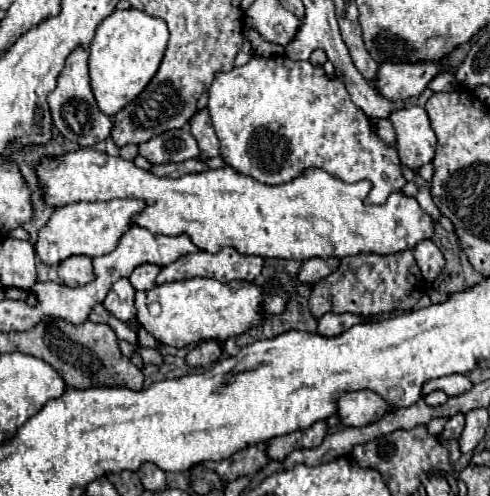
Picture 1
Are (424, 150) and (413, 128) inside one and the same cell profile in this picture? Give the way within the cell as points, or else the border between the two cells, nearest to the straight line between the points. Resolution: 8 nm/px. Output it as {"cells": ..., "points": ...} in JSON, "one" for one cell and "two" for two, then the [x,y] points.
{"cells":"one","points":[[417,139]]}

